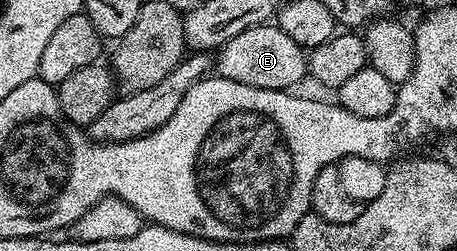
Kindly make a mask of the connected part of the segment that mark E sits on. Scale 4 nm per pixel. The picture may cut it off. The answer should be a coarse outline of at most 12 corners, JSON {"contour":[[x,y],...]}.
{"contour":[[278,25],[219,48],[220,79],[287,91],[308,55]]}

